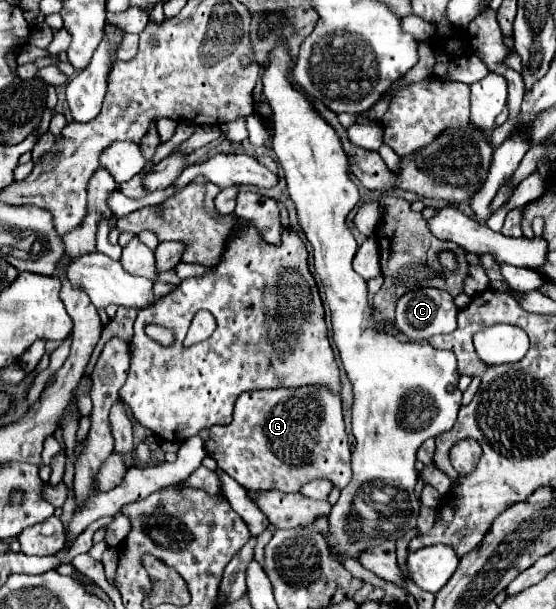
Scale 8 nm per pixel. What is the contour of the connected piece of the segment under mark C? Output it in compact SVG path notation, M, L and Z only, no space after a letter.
M425 287L409 291L397 301L395 323L411 341L425 341L437 333L451 333L457 327L457 311L447 291Z

